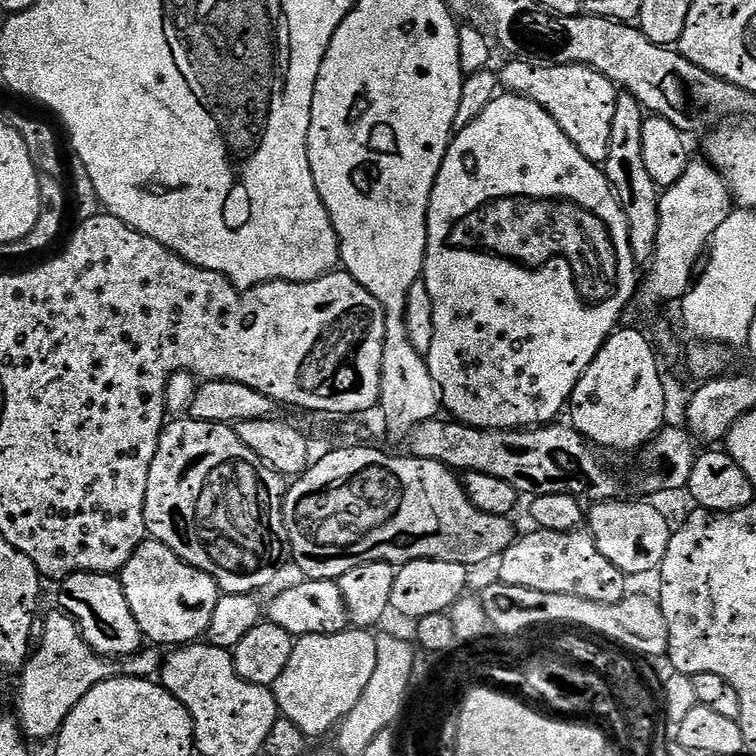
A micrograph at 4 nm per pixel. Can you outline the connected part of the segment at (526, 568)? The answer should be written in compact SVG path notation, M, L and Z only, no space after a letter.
M531 530L524 537L513 539L512 545L501 552L499 583L526 586L550 594L572 594L590 602L616 604L624 599L626 577L598 550L592 533L587 530L559 532L558 530Z

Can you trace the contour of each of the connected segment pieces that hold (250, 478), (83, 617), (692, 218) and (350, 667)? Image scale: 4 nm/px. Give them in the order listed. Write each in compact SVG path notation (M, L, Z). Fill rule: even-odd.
M176 418L165 423L164 430L160 434L158 450L154 454L154 462L150 462L150 478L146 478L146 502L144 503L144 521L146 522L146 533L151 539L162 542L162 546L170 546L178 558L182 558L190 566L210 574L216 580L221 593L234 596L247 596L259 593L259 588L272 584L276 575L284 568L284 563L289 563L290 549L288 546L288 531L284 523L284 494L286 491L285 477L274 471L242 438L238 438L235 427L226 424L215 424L214 422L202 422L191 418Z
M75 572L72 576L63 577L60 586L59 607L72 617L80 628L82 638L99 656L131 658L140 651L140 627L138 622L134 622L126 594L115 575L107 572Z
M704 162L689 163L686 174L682 174L682 178L674 182L674 186L661 191L658 238L654 246L652 263L647 265L645 271L648 273L645 276L643 273L638 284L638 300L648 308L654 307L655 304L668 304L671 300L673 302L683 300L694 283L698 265L706 249L711 245L712 235L733 211L734 201L719 172Z
M355 626L338 634L310 634L293 643L290 662L271 684L281 717L290 719L307 738L324 736L333 731L358 706L362 690L378 666L376 636Z

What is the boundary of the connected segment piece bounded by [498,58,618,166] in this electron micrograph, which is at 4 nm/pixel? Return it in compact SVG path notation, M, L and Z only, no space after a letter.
M512 58L504 69L499 69L499 83L509 93L533 100L578 146L590 163L602 166L606 162L610 142L610 122L614 122L614 106L618 89L611 80L584 64L545 64L535 60Z

